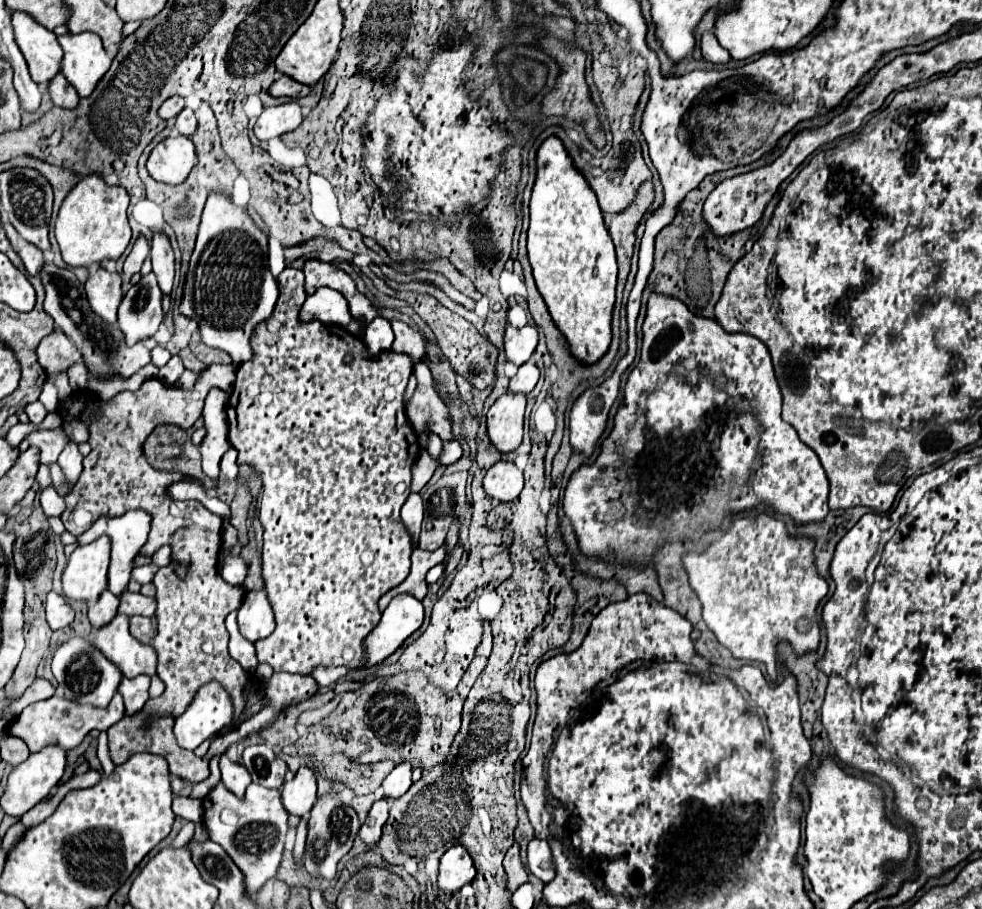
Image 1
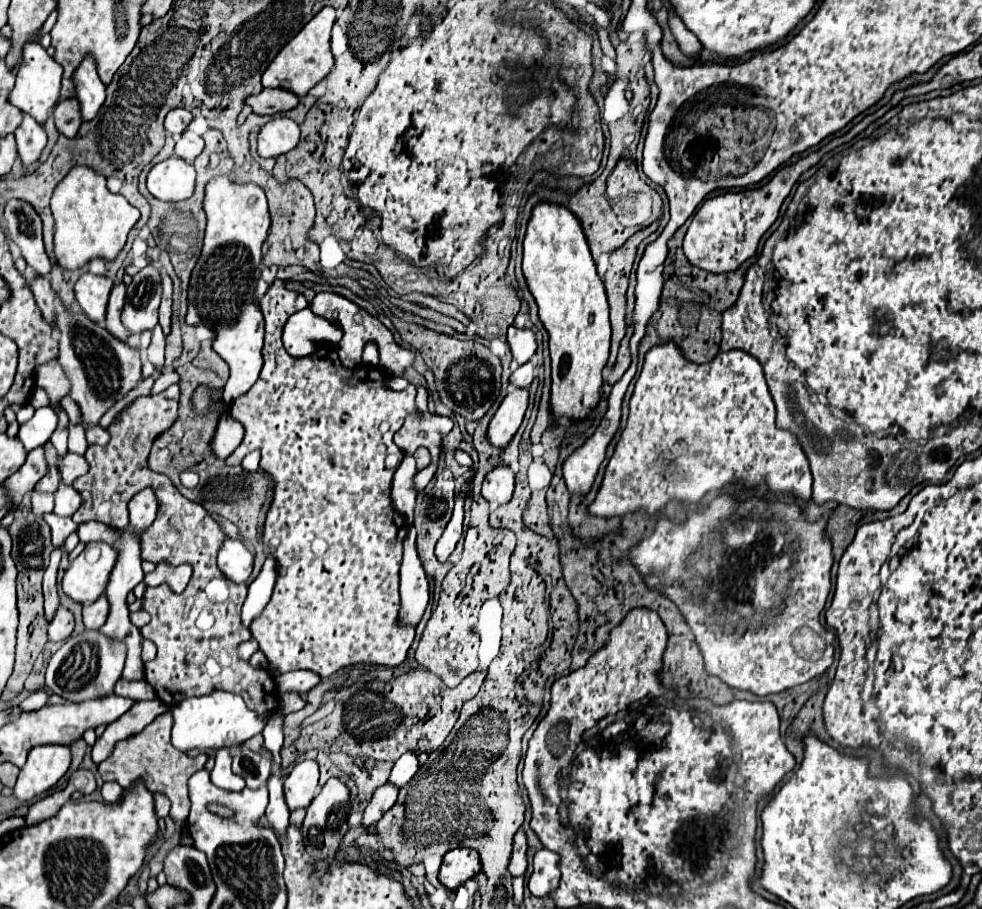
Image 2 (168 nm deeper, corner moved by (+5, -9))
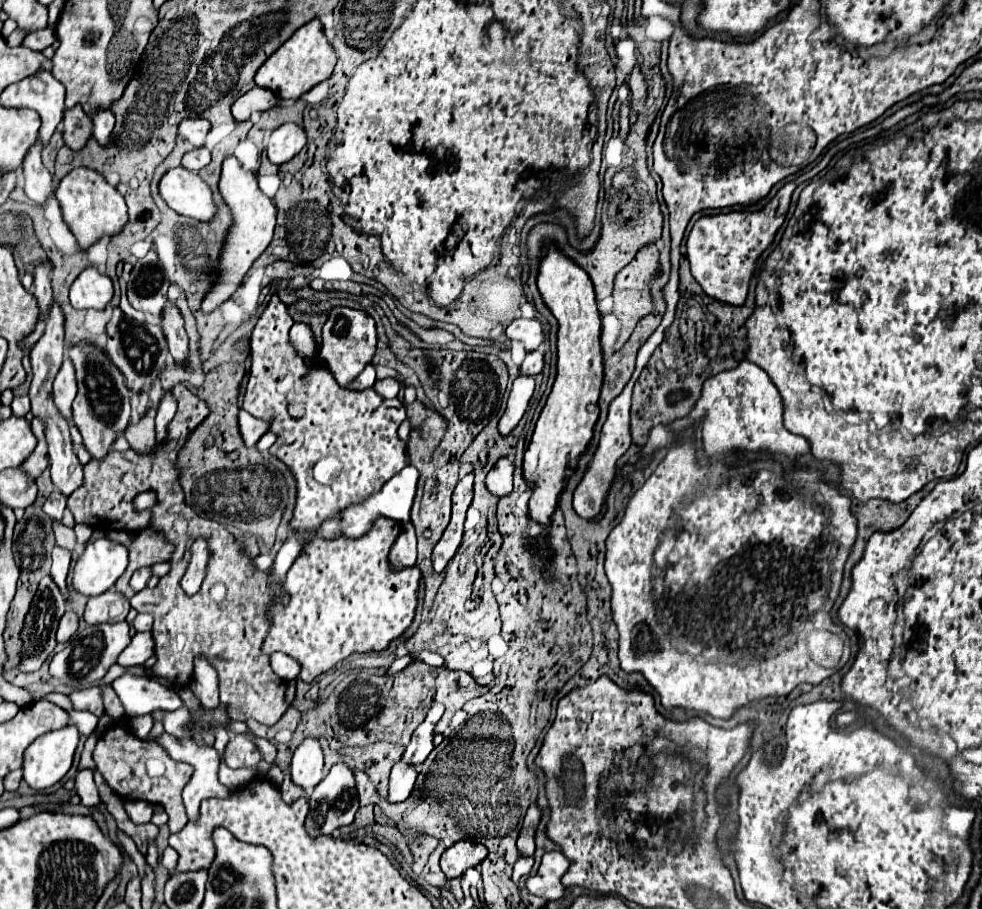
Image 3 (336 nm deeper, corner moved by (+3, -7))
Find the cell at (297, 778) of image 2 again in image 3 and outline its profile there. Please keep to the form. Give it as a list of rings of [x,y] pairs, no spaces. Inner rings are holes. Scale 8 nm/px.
[[[304,738],[292,756],[292,782],[312,790],[324,778],[324,756],[318,738]]]

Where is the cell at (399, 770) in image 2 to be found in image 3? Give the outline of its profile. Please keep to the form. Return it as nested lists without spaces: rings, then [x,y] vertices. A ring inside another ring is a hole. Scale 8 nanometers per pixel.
[[[434,702],[430,706],[424,722],[414,730],[412,740],[410,740],[410,744],[408,744],[408,748],[406,748],[404,756],[402,756],[404,762],[422,764],[426,760],[426,756],[434,750],[434,742],[432,742],[432,738],[434,738],[434,726],[442,718],[442,714],[444,714],[444,704]]]

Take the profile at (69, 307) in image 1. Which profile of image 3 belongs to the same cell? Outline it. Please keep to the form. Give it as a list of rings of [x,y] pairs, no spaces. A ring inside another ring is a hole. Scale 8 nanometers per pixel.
[[[72,346],[68,350],[70,360],[74,362],[76,368],[76,378],[78,378],[78,394],[72,404],[72,420],[76,428],[82,434],[82,444],[90,452],[92,458],[104,458],[114,440],[126,430],[128,420],[130,420],[130,394],[128,388],[124,386],[124,378],[120,370],[108,362],[108,356],[102,354],[94,346]]]

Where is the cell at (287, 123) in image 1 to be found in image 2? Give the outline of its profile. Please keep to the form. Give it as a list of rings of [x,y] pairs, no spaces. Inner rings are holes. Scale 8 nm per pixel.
[[[272,118],[258,132],[258,154],[262,158],[276,158],[290,152],[300,140],[300,126],[292,118]]]

